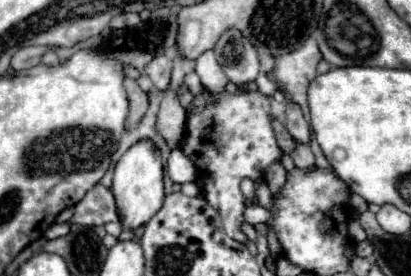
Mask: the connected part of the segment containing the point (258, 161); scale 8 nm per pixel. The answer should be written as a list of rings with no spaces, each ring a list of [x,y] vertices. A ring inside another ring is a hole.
[[[204,91],[204,95],[194,99],[194,109],[186,123],[182,151],[196,163],[198,175],[204,183],[204,197],[212,207],[220,211],[226,235],[240,243],[246,243],[246,235],[240,231],[240,225],[244,223],[242,215],[246,209],[240,181],[244,177],[256,181],[272,163],[280,161],[282,155],[270,119],[272,113],[268,97],[258,91],[234,95],[222,93],[220,97]]]

